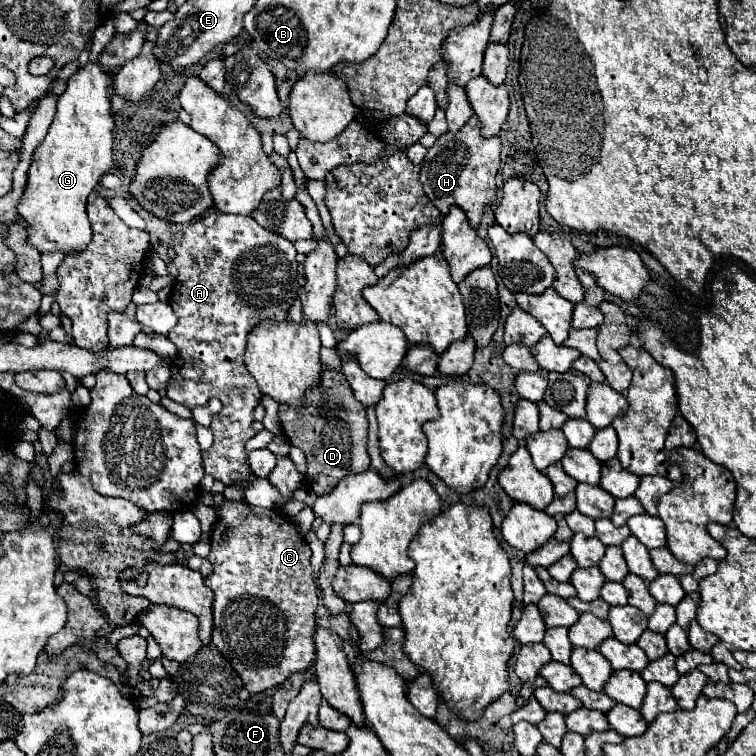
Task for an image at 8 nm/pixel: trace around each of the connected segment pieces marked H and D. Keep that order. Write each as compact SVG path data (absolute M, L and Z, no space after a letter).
M476 114L458 130L446 132L436 138L436 144L428 148L422 162L420 182L428 198L438 206L442 214L448 214L450 206L464 208L472 226L478 226L484 208L492 206L496 200L496 172L500 168L500 138L486 138L480 134L480 120Z
M324 368L318 380L318 386L308 388L308 392L304 394L304 404L302 406L288 406L288 404L280 404L280 424L290 440L292 446L298 446L308 460L308 472L306 472L306 480L308 486L316 492L316 494L326 494L334 488L334 484L350 474L362 472L366 468L370 468L370 456L366 450L366 438L368 438L368 420L366 420L366 410L364 406L354 398L354 392L346 380L346 376L342 372L336 372L332 368Z

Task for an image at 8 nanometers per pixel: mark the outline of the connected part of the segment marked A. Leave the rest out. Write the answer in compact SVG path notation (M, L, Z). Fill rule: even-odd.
M210 212L202 220L192 220L184 228L184 240L174 246L174 266L180 270L170 304L178 316L178 324L168 334L168 338L178 346L178 354L172 360L172 378L166 388L166 396L174 402L184 404L186 408L194 408L198 404L206 404L210 398L218 398L222 402L222 410L214 416L210 430L214 434L214 446L204 454L204 470L212 474L216 480L222 480L226 486L234 480L248 480L250 466L244 454L244 444L256 434L252 426L252 410L260 404L260 390L256 388L256 380L244 368L244 350L246 336L258 320L284 320L288 308L298 296L296 282L296 250L290 240L284 236L262 228L252 216L236 216Z

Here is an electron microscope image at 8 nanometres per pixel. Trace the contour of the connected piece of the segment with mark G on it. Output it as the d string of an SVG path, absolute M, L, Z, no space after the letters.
M88 62L86 66L78 68L76 74L68 78L64 94L58 98L58 110L54 122L36 148L30 170L28 170L28 186L18 204L20 216L28 222L28 242L36 246L40 252L80 252L92 238L92 228L86 216L86 200L100 178L112 168L112 130L114 130L114 114L110 104L110 90L114 82L114 72L104 72L100 62Z

